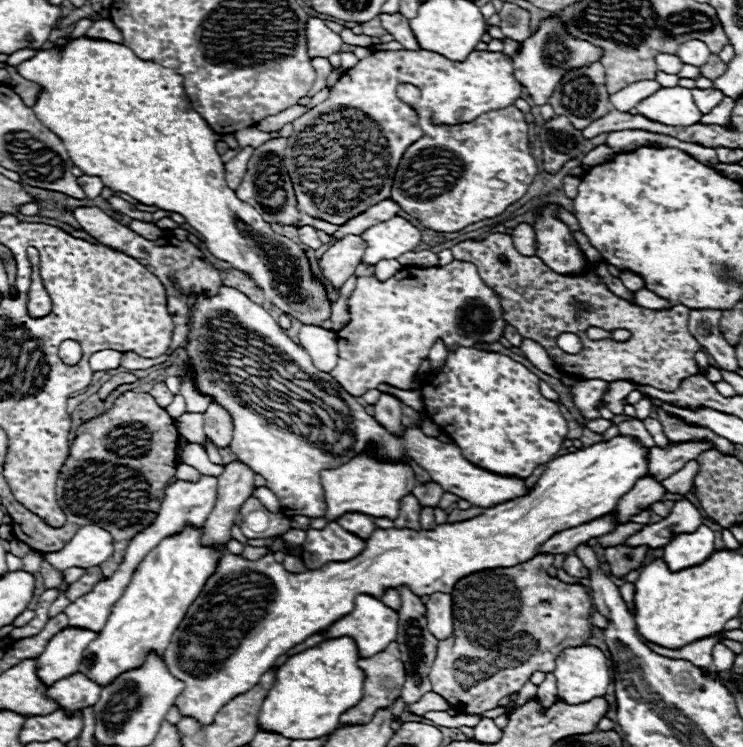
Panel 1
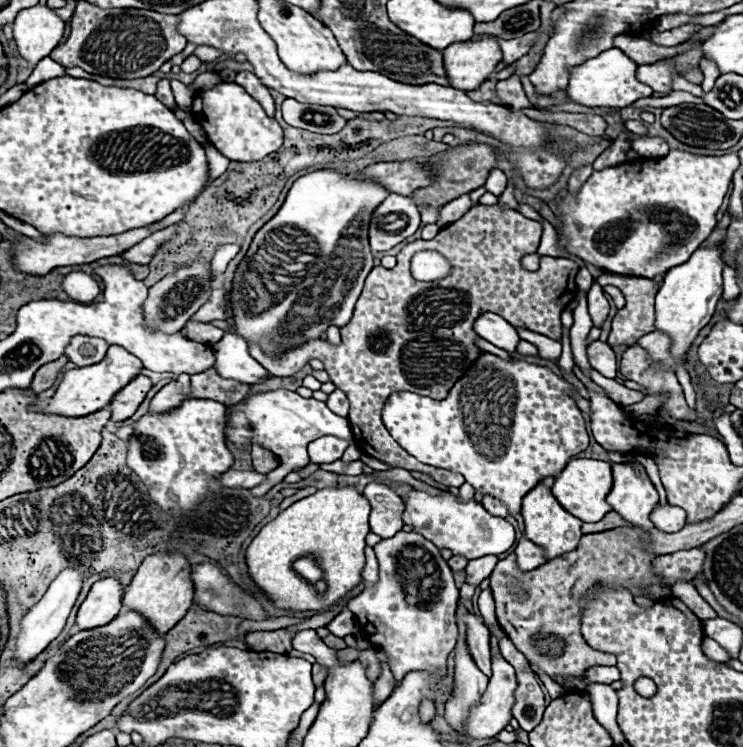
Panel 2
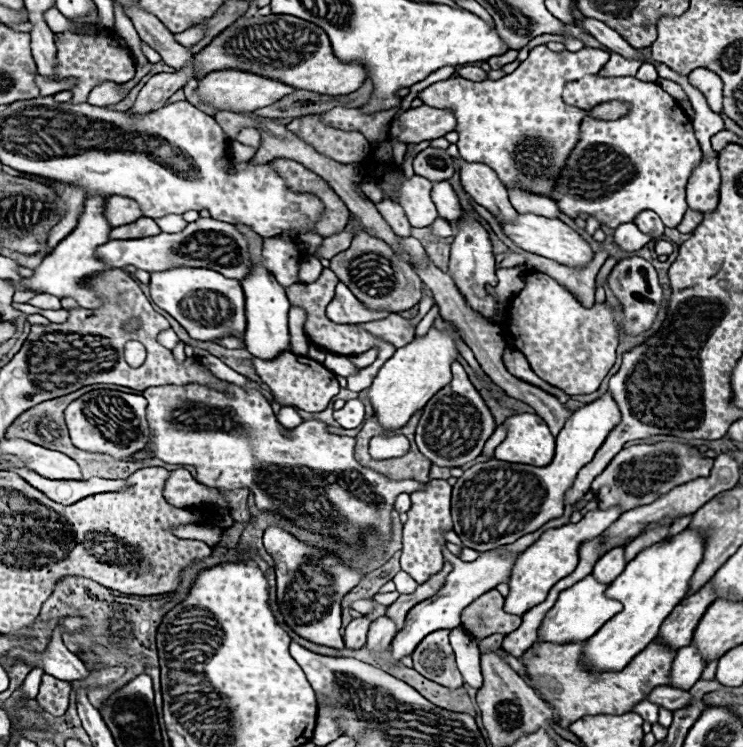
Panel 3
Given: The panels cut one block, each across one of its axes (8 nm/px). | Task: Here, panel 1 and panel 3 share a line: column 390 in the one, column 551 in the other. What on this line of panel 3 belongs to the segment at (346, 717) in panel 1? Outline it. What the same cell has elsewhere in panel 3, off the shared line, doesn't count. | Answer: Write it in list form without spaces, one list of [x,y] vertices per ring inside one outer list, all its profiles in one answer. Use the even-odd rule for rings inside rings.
[[[658,640],[650,642],[650,646],[646,646],[646,650],[642,650],[642,654],[638,654],[638,658],[630,662],[630,666],[616,670],[614,674],[586,674],[586,670],[582,670],[582,646],[586,646],[586,642],[570,642],[562,646],[546,642],[530,648],[520,658],[534,688],[540,690],[544,700],[558,710],[562,728],[568,728],[570,722],[576,722],[582,716],[626,714],[654,688],[668,686],[670,682],[670,670],[676,658],[676,650]]]

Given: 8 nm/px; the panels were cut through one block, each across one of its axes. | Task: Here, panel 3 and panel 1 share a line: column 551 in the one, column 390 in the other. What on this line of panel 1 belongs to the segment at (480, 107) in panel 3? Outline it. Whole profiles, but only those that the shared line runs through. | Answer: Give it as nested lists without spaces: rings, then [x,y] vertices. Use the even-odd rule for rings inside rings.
[[[428,50],[372,52],[340,76],[326,102],[292,122],[294,132],[288,138],[286,168],[294,182],[300,212],[342,226],[368,206],[390,198],[392,176],[404,150],[422,136],[418,112],[412,106],[386,108],[384,104],[384,96],[394,96],[400,84],[418,86],[422,90],[420,106],[432,110],[434,124],[446,126],[464,124],[484,112],[506,108],[522,92],[522,84],[514,78],[512,58],[502,52],[474,50],[464,62],[452,62]]]

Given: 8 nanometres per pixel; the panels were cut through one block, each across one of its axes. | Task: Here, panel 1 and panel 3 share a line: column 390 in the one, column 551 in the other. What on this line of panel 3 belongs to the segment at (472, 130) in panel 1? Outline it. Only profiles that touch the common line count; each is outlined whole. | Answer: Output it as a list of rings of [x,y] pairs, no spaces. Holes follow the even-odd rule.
[[[586,76],[568,82],[562,92],[568,106],[592,110],[610,100],[628,102],[632,108],[620,120],[596,120],[584,116],[580,122],[580,140],[568,156],[550,198],[568,218],[586,220],[594,216],[608,228],[634,222],[642,210],[654,210],[664,226],[676,228],[688,208],[686,182],[702,160],[702,150],[694,138],[690,118],[656,82],[642,82],[634,76],[602,78]]]

